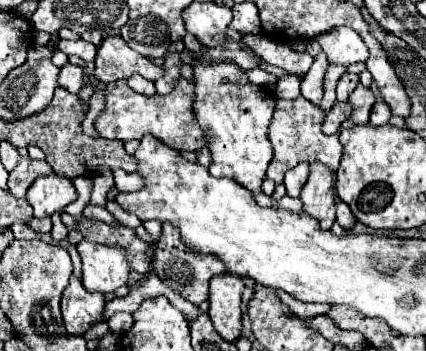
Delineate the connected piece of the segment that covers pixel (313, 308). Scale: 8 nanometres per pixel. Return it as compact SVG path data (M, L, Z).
M276 289L276 294L290 308L291 312L302 320L317 315L325 315L331 308L328 304L300 302L281 289Z

